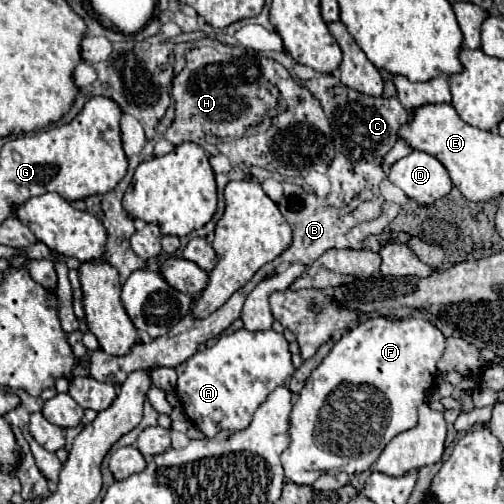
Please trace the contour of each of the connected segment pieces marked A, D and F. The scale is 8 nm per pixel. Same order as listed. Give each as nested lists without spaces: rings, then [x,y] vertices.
[[[241,328],[235,334],[219,336],[211,348],[195,352],[187,362],[179,364],[175,390],[193,424],[205,438],[215,438],[223,430],[245,430],[253,412],[265,402],[265,396],[277,386],[283,386],[293,372],[295,366],[291,362],[289,342],[281,332],[251,332]]]
[[[419,150],[397,160],[389,170],[389,180],[419,204],[431,204],[453,188],[445,166],[435,156]]]
[[[369,318],[343,334],[293,404],[291,444],[281,454],[285,480],[313,484],[321,474],[369,470],[393,436],[417,424],[417,406],[435,384],[435,364],[443,350],[445,336],[423,318],[399,322]]]

